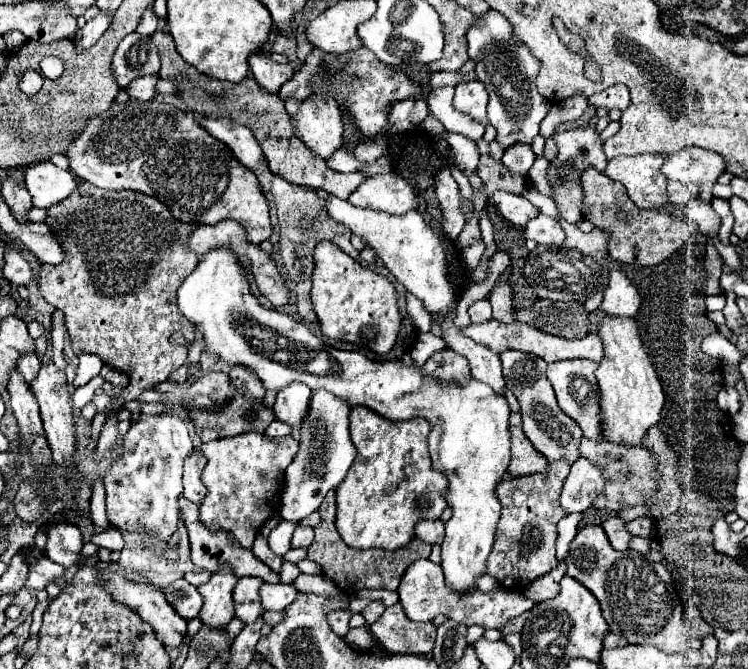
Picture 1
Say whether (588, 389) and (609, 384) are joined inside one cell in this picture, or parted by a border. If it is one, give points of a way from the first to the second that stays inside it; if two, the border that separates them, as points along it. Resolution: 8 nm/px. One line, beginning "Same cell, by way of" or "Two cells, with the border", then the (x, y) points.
Two cells, with the border (599, 363), (599, 367), (598, 369), (596, 369), (595, 376), (598, 380), (599, 404), (602, 410), (603, 421), (602, 434), (605, 437), (605, 440)

